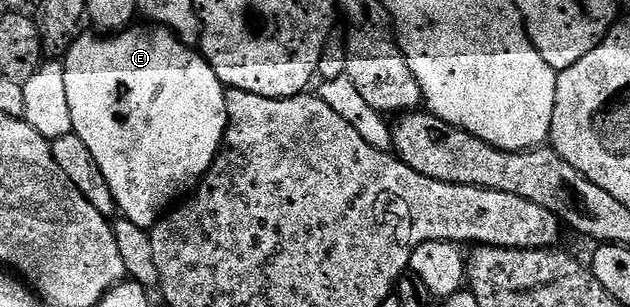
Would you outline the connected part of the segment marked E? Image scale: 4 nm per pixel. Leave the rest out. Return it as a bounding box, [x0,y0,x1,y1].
[62,28,228,231]

